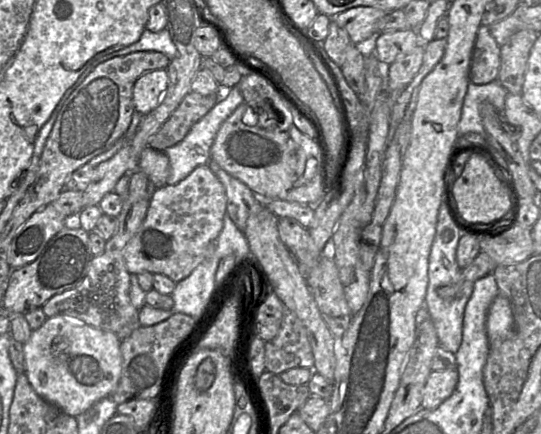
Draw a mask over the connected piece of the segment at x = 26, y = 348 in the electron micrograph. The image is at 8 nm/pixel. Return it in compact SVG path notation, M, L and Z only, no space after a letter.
M62 315L53 316L47 318L40 328L32 330L29 340L23 345L25 374L41 398L76 417L116 388L122 369L120 345L121 339L111 331L97 329Z

